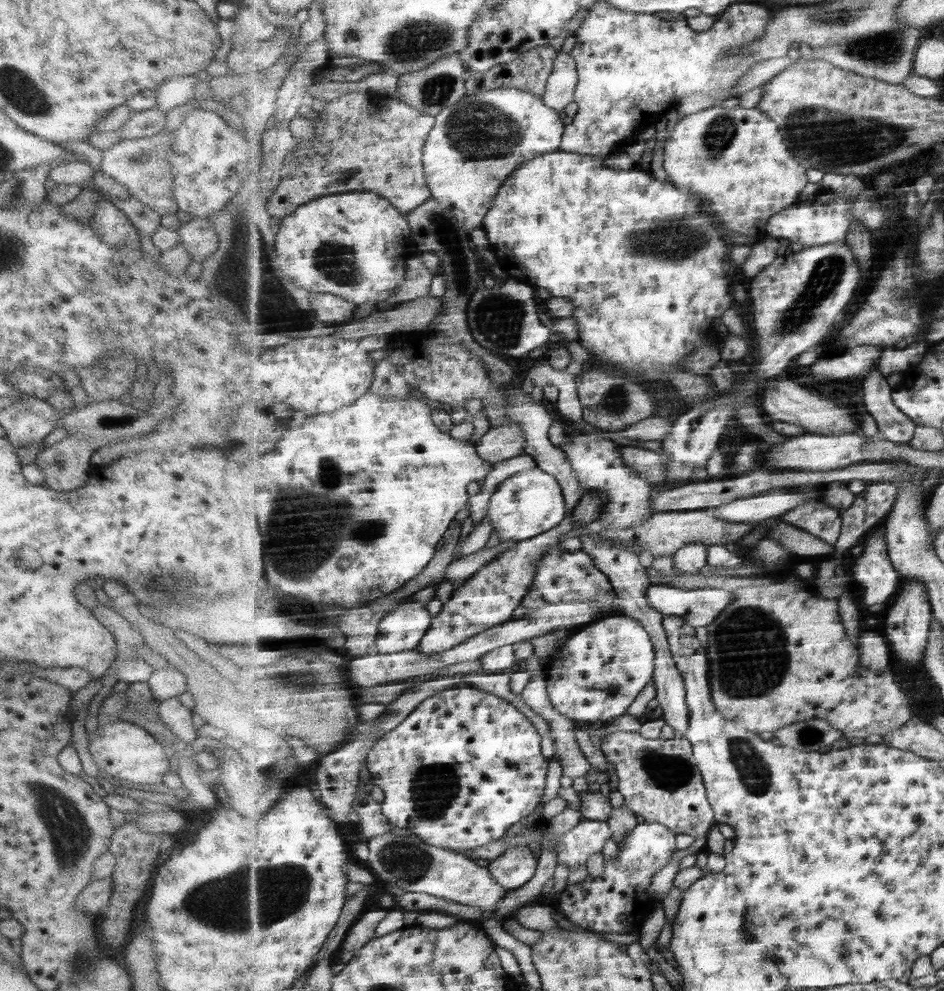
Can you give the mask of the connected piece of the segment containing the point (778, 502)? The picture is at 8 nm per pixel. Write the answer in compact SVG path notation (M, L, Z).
M820 485L818 494L802 494L787 490L773 489L760 495L730 502L716 507L716 517L731 524L738 522L759 523L767 519L777 519L811 497L821 497L825 485Z

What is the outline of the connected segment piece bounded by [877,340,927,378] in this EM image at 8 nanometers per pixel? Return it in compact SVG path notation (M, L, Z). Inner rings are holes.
M923 340L909 344L902 349L885 348L881 354L881 362L877 364L881 374L889 378L893 372L906 373L911 366L919 363L926 347L927 342Z

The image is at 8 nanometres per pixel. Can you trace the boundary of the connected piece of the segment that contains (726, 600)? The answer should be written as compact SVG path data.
M651 583L646 592L648 603L664 615L686 618L693 626L709 626L721 616L734 599L734 590L698 588L685 590L672 585Z

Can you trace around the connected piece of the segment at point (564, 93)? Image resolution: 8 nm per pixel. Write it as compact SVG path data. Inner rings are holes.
M565 51L559 52L548 82L548 89L543 96L544 102L555 110L565 110L571 102L575 102L578 82L579 73L575 57Z

